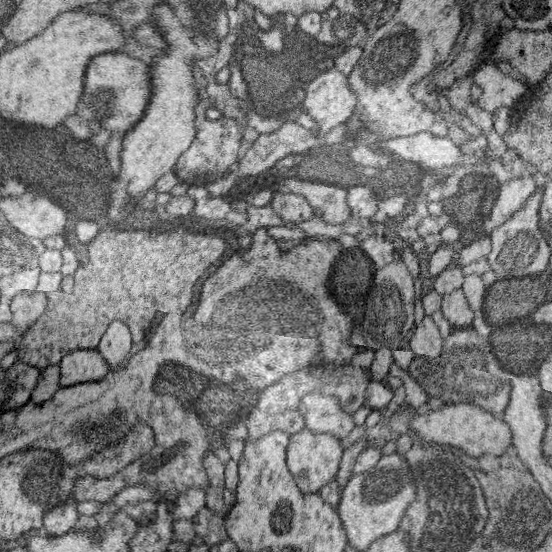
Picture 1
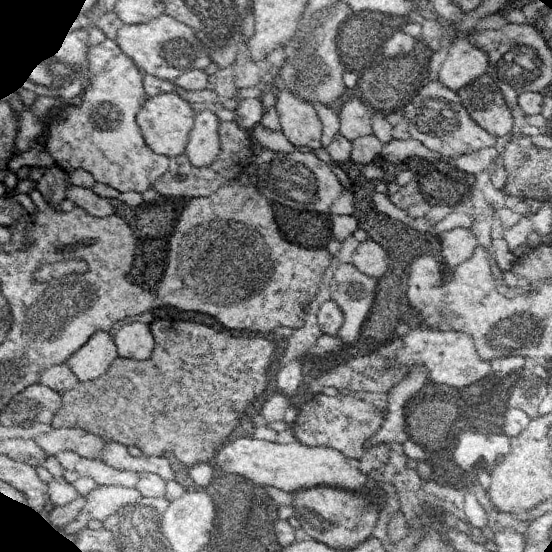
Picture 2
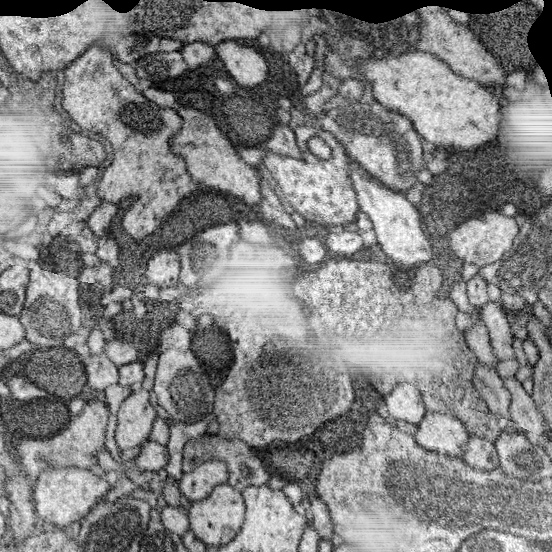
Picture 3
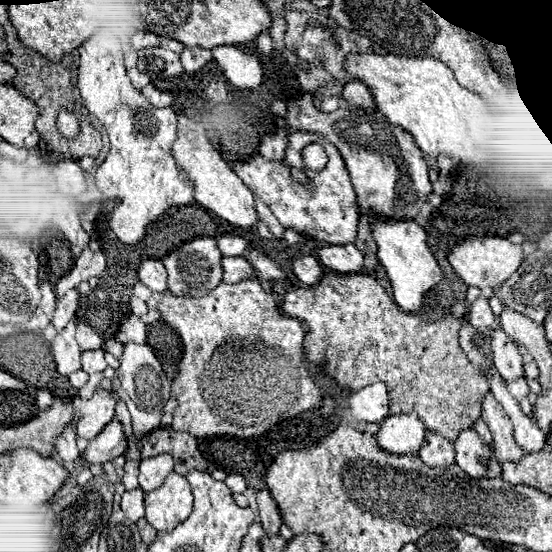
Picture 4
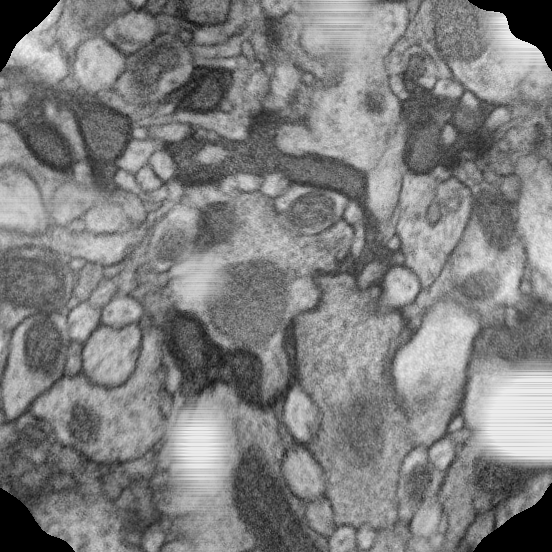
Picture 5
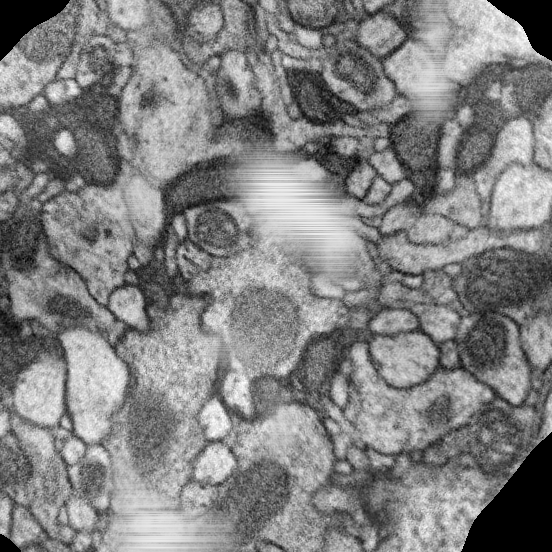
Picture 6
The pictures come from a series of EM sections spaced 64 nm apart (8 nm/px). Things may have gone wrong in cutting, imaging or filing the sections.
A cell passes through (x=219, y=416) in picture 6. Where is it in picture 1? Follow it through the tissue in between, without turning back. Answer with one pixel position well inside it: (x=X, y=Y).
(x=116, y=342)

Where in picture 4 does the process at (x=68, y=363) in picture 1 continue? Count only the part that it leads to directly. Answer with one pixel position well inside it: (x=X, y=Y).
(x=405, y=434)

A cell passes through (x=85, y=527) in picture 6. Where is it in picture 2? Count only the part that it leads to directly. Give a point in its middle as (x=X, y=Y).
(x=102, y=475)

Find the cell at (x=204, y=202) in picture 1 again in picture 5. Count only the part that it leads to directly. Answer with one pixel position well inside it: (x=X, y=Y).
(x=371, y=273)

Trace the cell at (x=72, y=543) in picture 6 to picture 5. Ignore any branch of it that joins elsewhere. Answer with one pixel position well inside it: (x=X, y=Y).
(x=420, y=547)

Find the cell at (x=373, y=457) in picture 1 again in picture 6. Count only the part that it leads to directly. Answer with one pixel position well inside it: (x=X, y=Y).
(x=439, y=320)

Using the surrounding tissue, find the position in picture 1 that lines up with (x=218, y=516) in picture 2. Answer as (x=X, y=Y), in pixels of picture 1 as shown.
(x=58, y=196)

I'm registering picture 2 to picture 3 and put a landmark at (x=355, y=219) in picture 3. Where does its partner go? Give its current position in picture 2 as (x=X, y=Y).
(x=289, y=433)

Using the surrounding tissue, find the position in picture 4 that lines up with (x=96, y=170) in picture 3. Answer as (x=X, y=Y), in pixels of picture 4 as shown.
(x=90, y=158)

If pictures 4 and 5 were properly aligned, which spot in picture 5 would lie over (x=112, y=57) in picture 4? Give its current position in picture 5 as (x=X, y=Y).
(x=392, y=30)

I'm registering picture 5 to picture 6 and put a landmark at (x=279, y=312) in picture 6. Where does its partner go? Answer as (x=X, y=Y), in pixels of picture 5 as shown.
(x=230, y=286)

